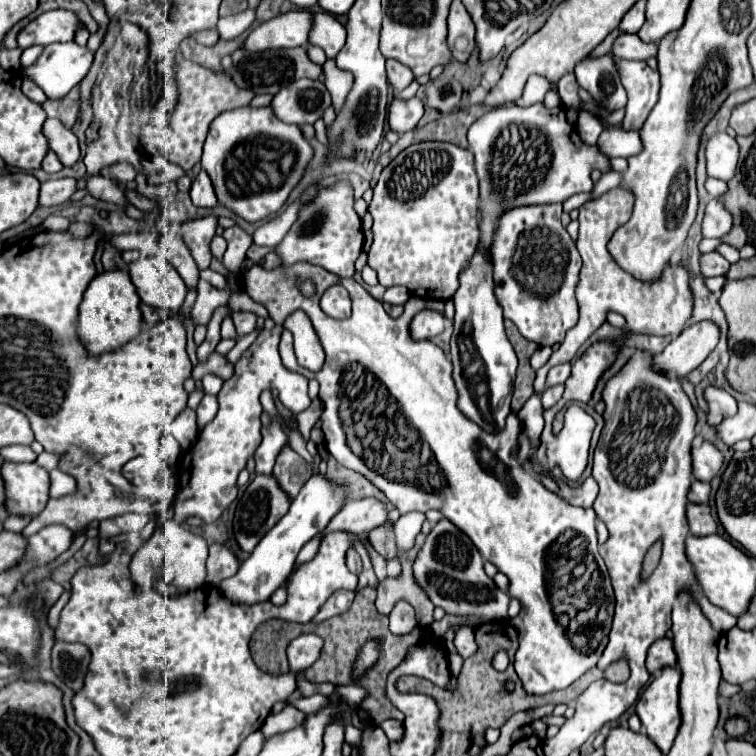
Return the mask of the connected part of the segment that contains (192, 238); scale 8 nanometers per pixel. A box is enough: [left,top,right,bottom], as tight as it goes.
[181,216,217,270]

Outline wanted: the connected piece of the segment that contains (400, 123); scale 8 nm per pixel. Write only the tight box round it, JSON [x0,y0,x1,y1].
[389,96,423,134]

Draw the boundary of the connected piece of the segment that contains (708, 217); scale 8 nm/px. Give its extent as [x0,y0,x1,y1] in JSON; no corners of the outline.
[703,198,733,238]

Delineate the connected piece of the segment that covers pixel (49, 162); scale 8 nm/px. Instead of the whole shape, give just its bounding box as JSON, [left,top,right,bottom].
[41,150,63,174]

